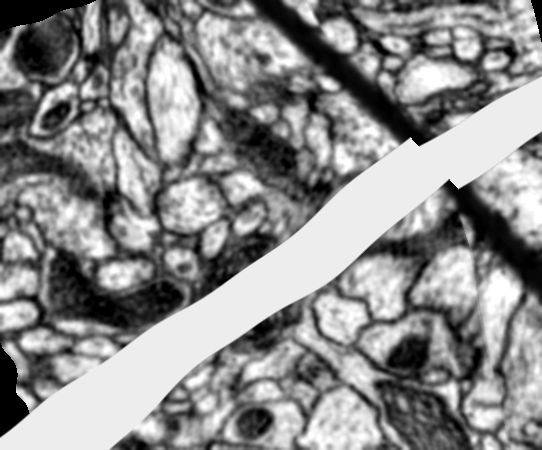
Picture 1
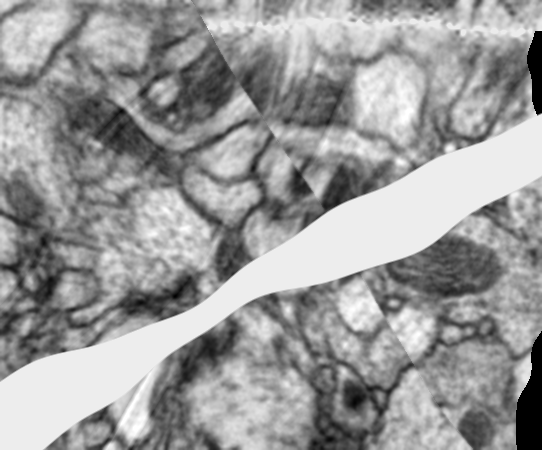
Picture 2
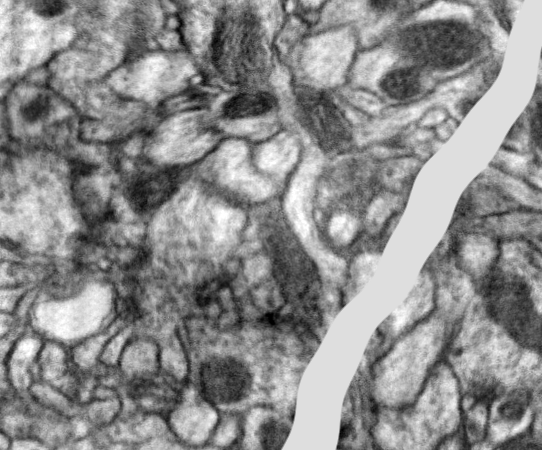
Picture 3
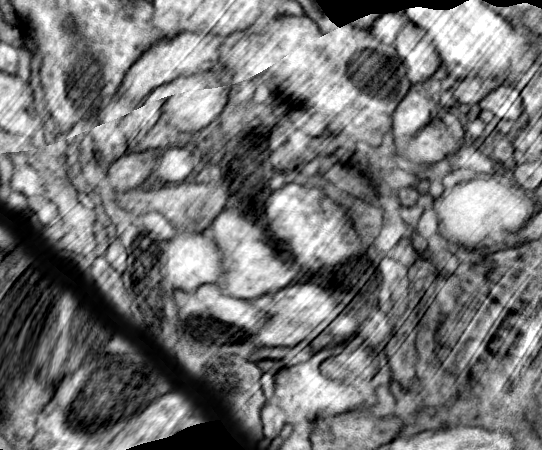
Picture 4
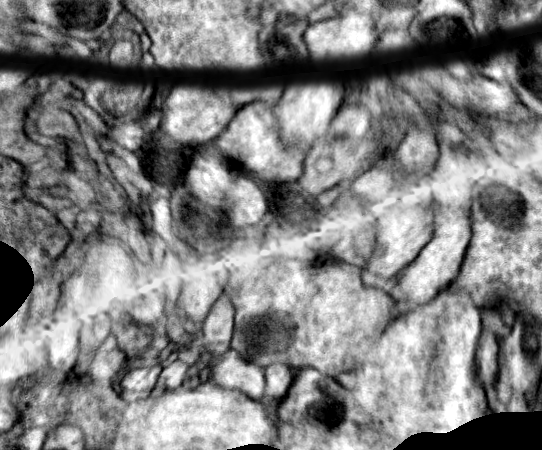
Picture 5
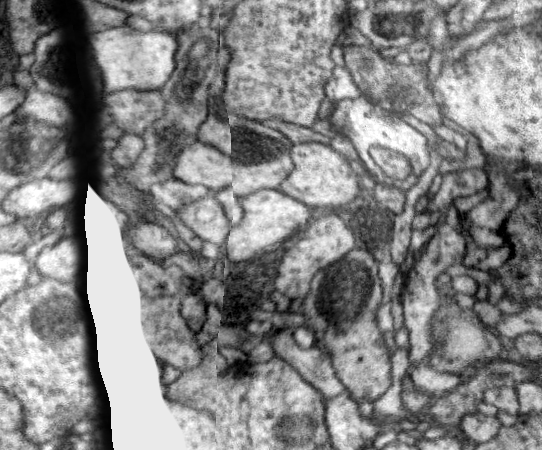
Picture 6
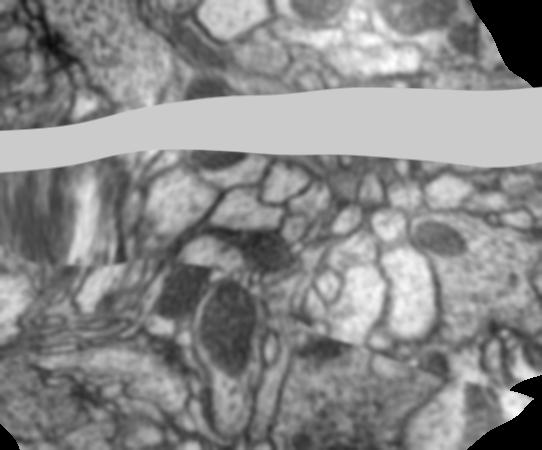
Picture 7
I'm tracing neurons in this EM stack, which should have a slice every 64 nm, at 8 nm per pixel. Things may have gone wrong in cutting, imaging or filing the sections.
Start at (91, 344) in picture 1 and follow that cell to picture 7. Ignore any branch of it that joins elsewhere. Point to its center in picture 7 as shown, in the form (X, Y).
(367, 39)

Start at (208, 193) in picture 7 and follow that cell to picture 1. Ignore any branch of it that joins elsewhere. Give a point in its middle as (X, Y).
(460, 275)

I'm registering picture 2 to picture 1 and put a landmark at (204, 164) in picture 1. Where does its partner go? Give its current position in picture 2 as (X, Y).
(77, 53)

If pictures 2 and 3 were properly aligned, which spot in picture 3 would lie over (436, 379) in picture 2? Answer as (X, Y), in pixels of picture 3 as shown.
(111, 44)

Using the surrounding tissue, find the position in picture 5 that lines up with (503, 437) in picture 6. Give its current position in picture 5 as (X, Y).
(87, 387)

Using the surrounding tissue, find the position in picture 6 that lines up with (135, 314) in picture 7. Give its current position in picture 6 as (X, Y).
(407, 206)

